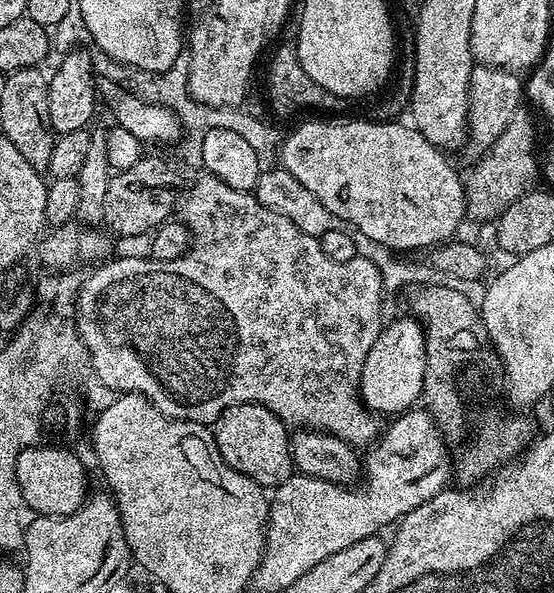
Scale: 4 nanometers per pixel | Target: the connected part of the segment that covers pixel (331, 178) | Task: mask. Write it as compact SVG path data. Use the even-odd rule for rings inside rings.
M381 119L382 121L306 121L303 125L298 125L290 134L285 134L280 145L282 153L281 168L289 171L295 179L300 179L324 207L328 207L331 218L345 223L351 230L357 231L363 238L375 241L378 245L387 245L390 249L423 249L429 250L437 247L453 238L454 233L461 227L462 221L467 220L466 215L466 187L463 178L458 178L458 173L454 170L454 165L445 157L443 150L439 146L433 145L428 139L424 139L422 132L409 124L397 125L399 122L394 119Z

